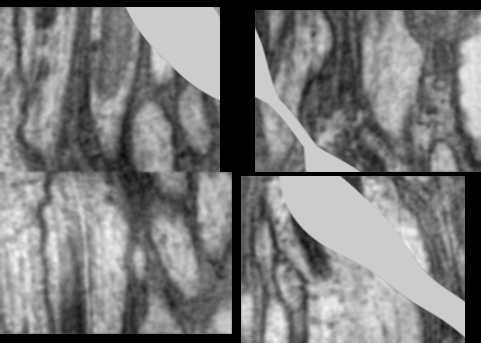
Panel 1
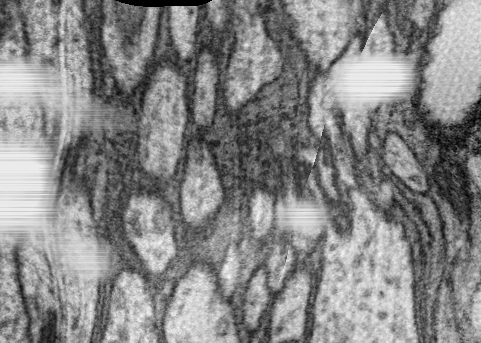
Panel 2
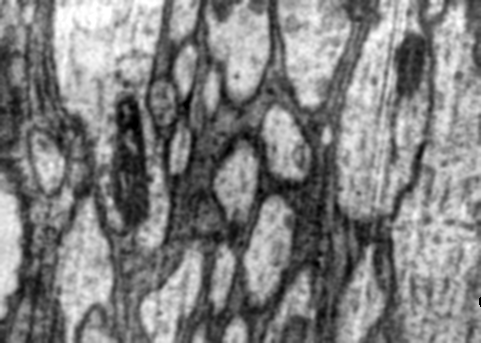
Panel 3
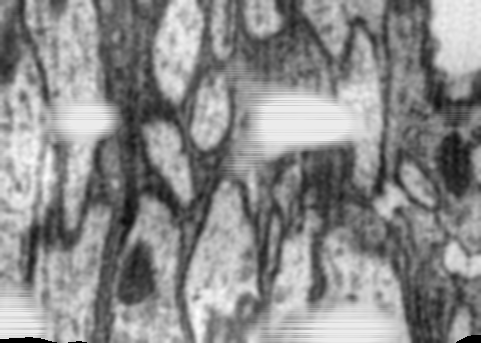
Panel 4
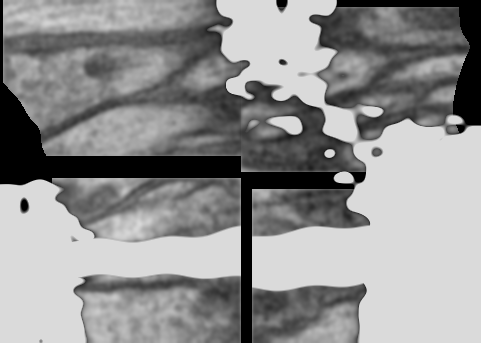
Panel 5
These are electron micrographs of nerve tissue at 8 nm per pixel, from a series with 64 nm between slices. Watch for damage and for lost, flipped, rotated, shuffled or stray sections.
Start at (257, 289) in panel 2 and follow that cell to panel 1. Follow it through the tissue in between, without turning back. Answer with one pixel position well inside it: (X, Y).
(277, 339)

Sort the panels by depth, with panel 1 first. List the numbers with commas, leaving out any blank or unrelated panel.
1, 3, 2, 5, 4

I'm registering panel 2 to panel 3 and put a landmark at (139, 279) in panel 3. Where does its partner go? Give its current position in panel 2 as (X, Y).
(284, 90)

